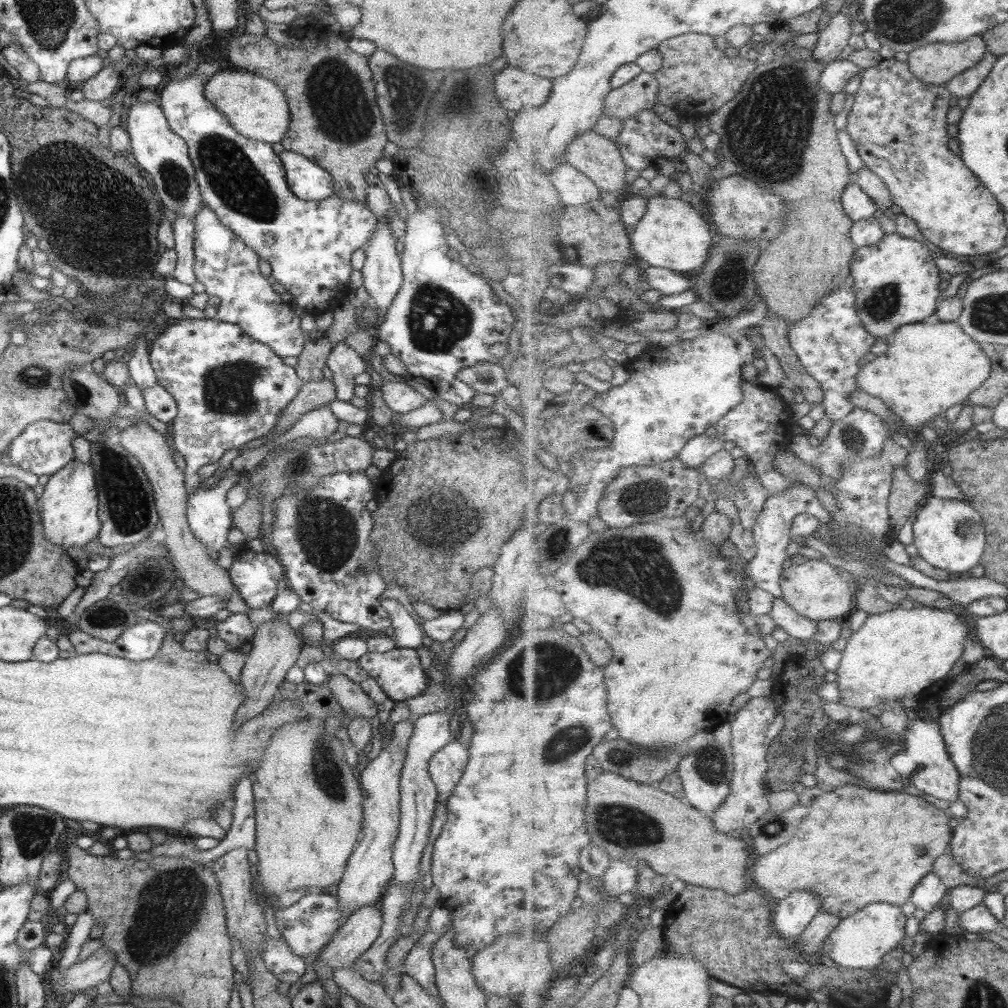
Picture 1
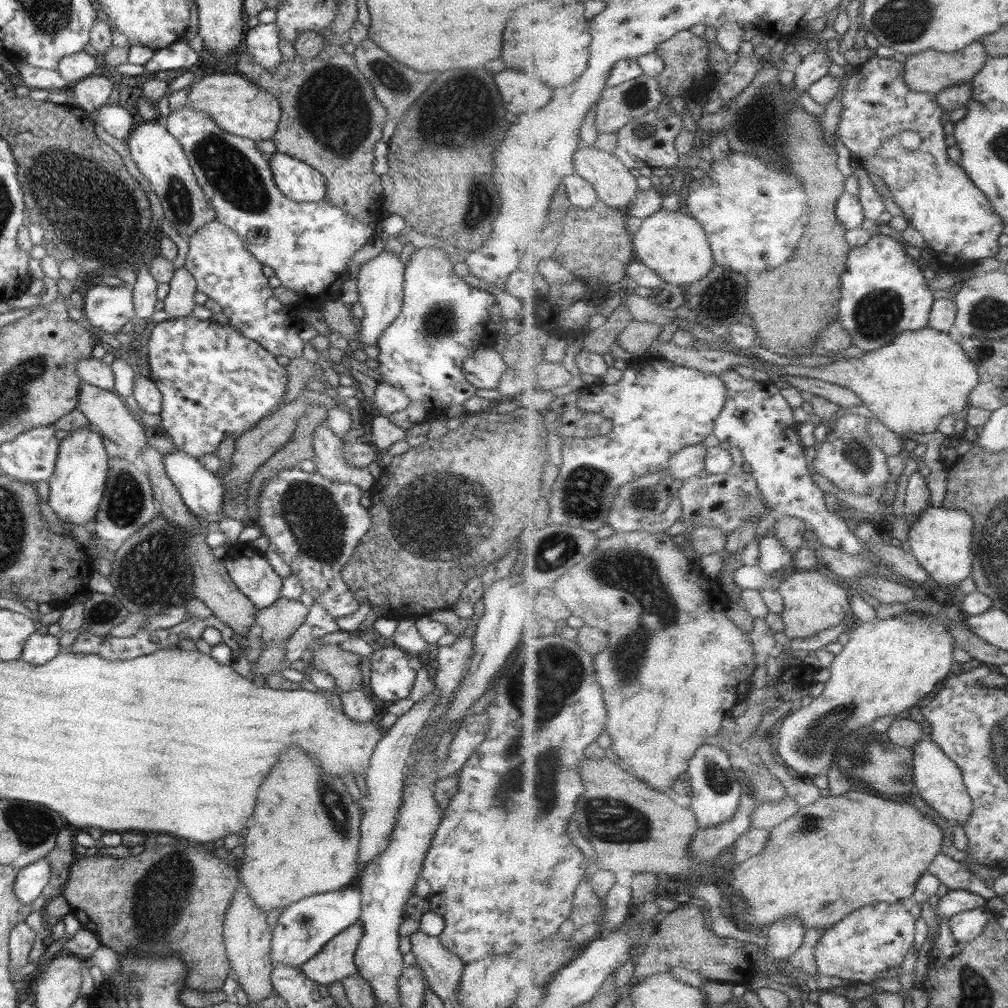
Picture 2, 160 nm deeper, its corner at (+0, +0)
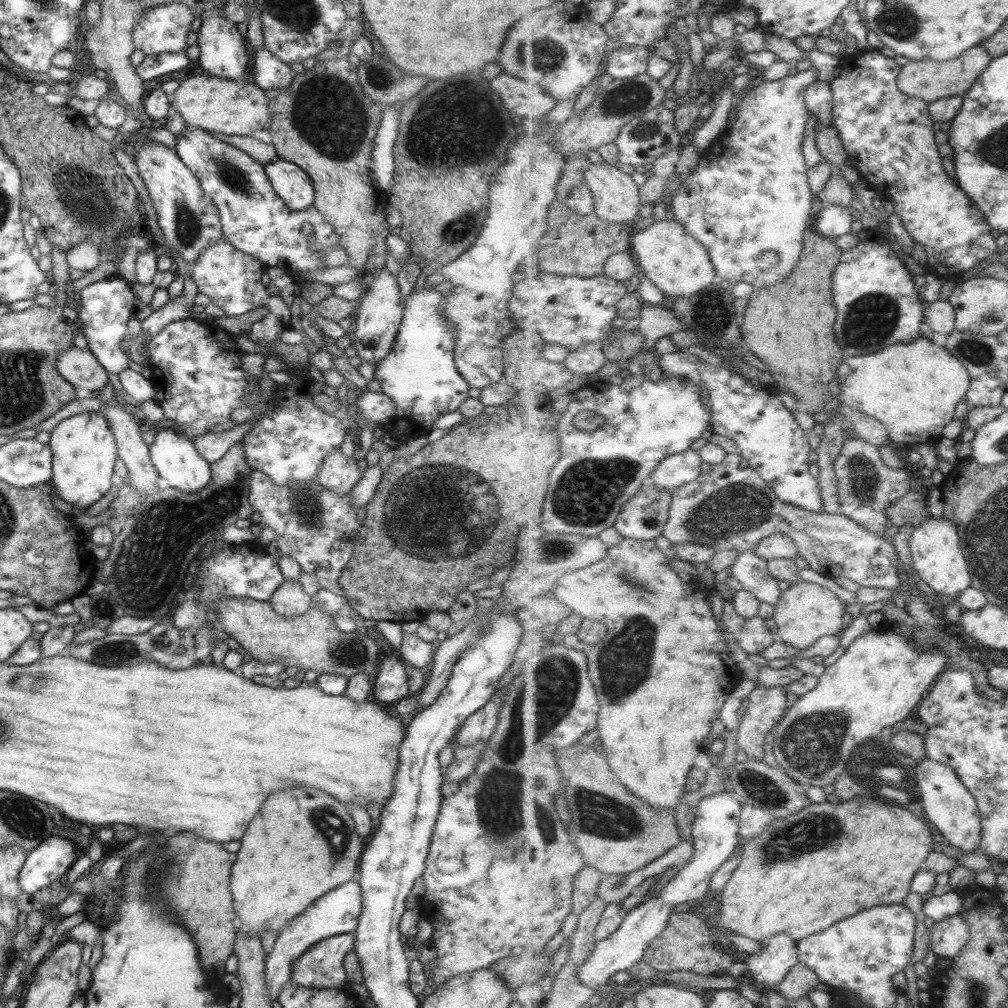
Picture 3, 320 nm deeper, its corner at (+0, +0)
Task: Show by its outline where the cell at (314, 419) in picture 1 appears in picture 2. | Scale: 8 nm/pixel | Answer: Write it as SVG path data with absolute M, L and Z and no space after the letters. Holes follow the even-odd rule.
M320 424L311 434L314 470L323 478L345 484L353 484L369 491L375 478L366 467L359 468L345 462L342 441L326 426Z

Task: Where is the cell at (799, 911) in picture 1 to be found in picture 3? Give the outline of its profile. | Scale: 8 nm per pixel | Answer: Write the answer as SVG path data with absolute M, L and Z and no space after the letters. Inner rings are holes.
M782 932L769 939L765 948L758 953L749 955L743 962L746 963L748 972L752 974L752 977L749 977L749 981L752 981L761 990L773 989L773 985L782 983L786 976L790 974L791 969L799 963L798 941L793 940L788 934Z

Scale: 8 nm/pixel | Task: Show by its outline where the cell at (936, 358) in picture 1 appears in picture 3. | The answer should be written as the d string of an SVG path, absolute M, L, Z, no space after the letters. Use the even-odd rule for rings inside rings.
M920 337L915 342L911 342L911 344L897 344L871 355L847 357L847 359L842 362L842 366L838 369L838 375L840 387L842 388L842 394L839 400L847 406L852 406L855 410L864 412L880 420L887 427L891 444L895 446L912 446L917 443L935 443L937 440L940 440L942 438L941 434L943 434L943 430L945 430L945 426L955 418L955 408L957 408L957 404L963 400L967 401L966 394L971 386L970 372L965 368L965 365L955 357L955 354L945 349L940 338L938 338L938 340L937 338L929 340L926 337Z

